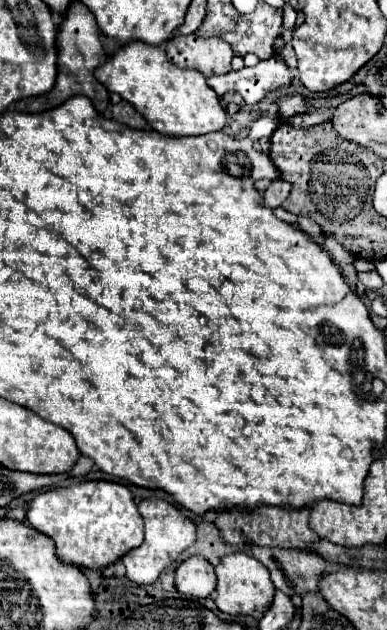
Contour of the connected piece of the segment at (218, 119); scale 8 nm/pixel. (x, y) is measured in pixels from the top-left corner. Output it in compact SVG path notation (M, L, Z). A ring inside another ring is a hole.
M132 42L120 48L112 58L108 58L108 62L94 74L98 82L108 88L108 92L116 92L126 102L130 102L158 134L172 138L202 136L220 132L228 124L226 108L206 86L206 76L174 66L166 58L164 48L148 46L144 42Z

